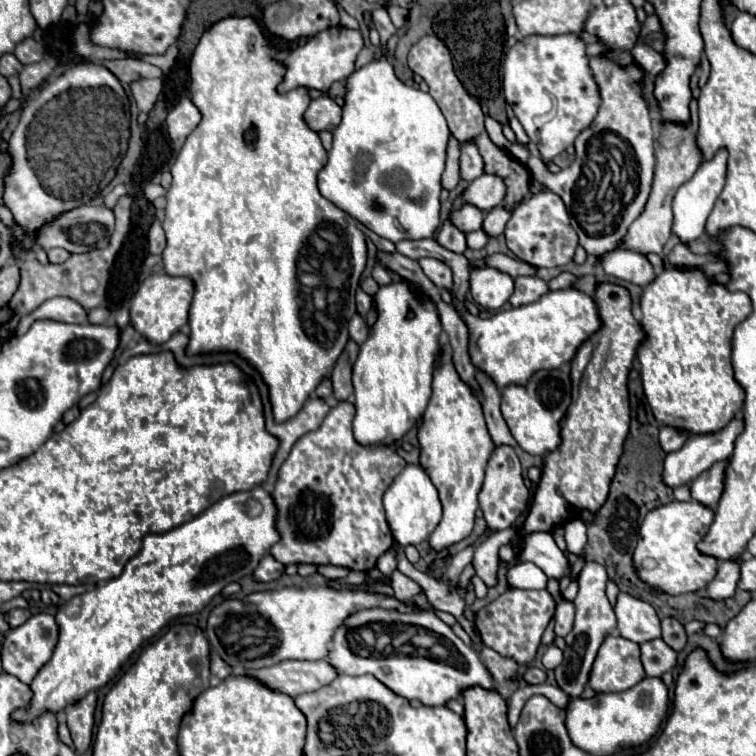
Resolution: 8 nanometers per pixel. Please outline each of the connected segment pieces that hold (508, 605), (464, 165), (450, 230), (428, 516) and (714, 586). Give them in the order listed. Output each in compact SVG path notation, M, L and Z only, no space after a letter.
M506 590L494 602L476 612L476 628L488 648L526 666L538 650L542 632L554 616L554 610L556 602L548 590Z
M468 140L464 146L462 146L462 156L460 156L460 172L462 172L462 178L472 182L474 178L478 178L480 174L484 174L484 160L476 148L476 142Z
M449 218L444 220L444 224L442 224L436 240L438 240L444 248L448 248L448 250L452 250L452 252L464 252L464 250L466 250L466 234L460 232Z
M408 464L386 490L384 510L386 510L386 518L392 528L394 540L402 546L420 544L422 540L426 540L442 518L442 504L440 504L436 486L428 478L428 474L420 466L414 466L414 464Z
M742 558L722 560L718 564L716 578L706 586L706 596L716 598L716 600L724 600L724 598L734 596L738 582L740 582L740 564L742 564Z

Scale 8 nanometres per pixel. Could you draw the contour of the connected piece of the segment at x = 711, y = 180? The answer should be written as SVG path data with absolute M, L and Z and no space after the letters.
M720 150L712 160L700 164L700 168L692 176L692 180L688 180L684 186L678 188L678 192L674 196L674 204L672 204L672 210L674 210L672 232L676 236L680 236L682 242L694 240L700 234L704 234L706 218L708 218L716 198L720 196L720 192L724 188L724 178L726 178L726 150Z

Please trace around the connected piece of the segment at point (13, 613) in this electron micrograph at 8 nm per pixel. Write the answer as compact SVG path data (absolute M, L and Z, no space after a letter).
M14 608L14 610L10 610L10 612L8 612L8 622L10 622L10 626L12 626L12 628L16 628L16 626L24 624L30 616L32 616L32 614L30 614L30 610Z

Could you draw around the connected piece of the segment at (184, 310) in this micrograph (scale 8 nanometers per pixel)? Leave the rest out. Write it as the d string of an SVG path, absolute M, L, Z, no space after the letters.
M152 274L138 288L132 304L130 304L130 322L132 326L146 336L152 344L166 342L174 332L178 332L188 322L188 310L194 296L194 284L188 278L168 276L168 274Z

